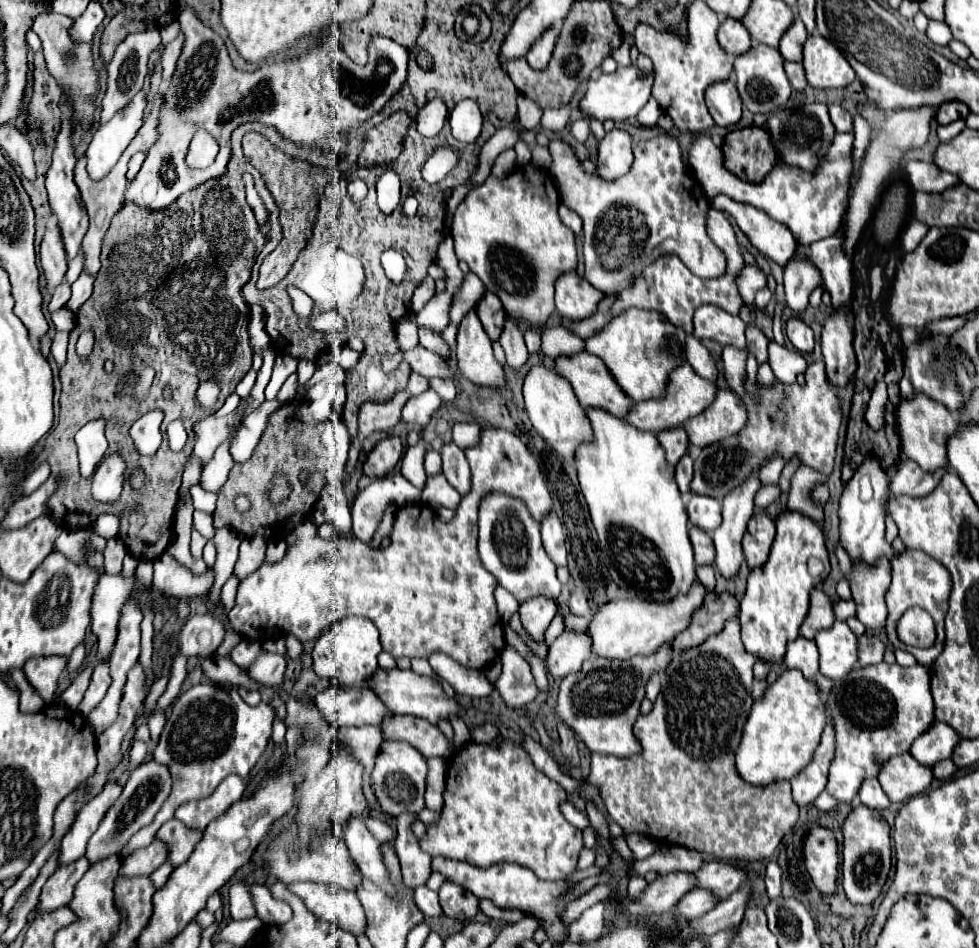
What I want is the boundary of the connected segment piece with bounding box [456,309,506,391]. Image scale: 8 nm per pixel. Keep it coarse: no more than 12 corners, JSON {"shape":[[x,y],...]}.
{"shape":[[474,309],[460,323],[458,371],[470,383],[506,389]]}

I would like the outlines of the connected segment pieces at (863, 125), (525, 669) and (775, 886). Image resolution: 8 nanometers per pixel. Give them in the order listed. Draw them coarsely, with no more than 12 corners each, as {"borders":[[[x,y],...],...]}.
{"borders":[[[854,117],[854,163],[858,173],[860,161],[872,135],[864,117]],[[506,647],[496,683],[504,705],[520,709],[538,687],[526,659]],[[774,861],[766,867],[766,893],[780,895],[780,867]]]}

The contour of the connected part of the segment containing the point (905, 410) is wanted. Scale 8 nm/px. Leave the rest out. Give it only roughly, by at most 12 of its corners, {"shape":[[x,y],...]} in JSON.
{"shape":[[916,393],[896,407],[902,453],[926,473],[948,467],[958,421]]}

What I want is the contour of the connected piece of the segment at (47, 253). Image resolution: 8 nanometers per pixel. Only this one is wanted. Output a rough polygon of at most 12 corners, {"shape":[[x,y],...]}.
{"shape":[[58,225],[46,229],[40,263],[48,287],[62,283],[68,261]]}

